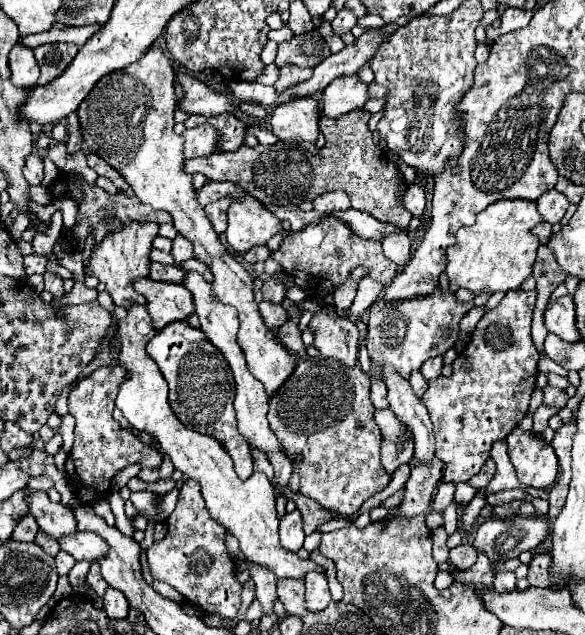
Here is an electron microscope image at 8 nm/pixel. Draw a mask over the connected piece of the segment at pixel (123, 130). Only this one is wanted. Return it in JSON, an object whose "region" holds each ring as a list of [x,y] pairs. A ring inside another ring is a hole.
{"region":[[[151,47],[149,53],[145,53],[127,69],[103,77],[77,109],[83,141],[91,153],[99,155],[121,173],[121,177],[129,183],[133,193],[143,203],[151,205],[155,211],[167,211],[173,217],[177,233],[191,241],[195,259],[203,261],[213,273],[213,293],[221,303],[233,305],[239,313],[241,327],[237,333],[237,343],[247,357],[251,375],[257,377],[265,385],[269,397],[273,397],[273,393],[289,379],[289,375],[297,367],[297,357],[289,353],[285,345],[277,341],[275,333],[265,327],[259,307],[253,299],[251,273],[227,253],[211,221],[205,217],[203,205],[199,205],[197,201],[193,177],[183,169],[185,137],[173,131],[173,79],[175,71],[171,67],[171,61],[161,49],[155,47]]]}

